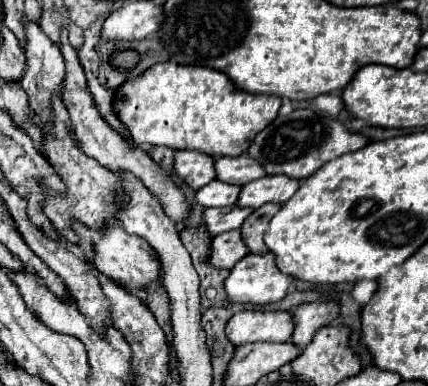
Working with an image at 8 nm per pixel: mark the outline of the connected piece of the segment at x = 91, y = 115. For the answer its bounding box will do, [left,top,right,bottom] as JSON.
[61,38,189,222]

